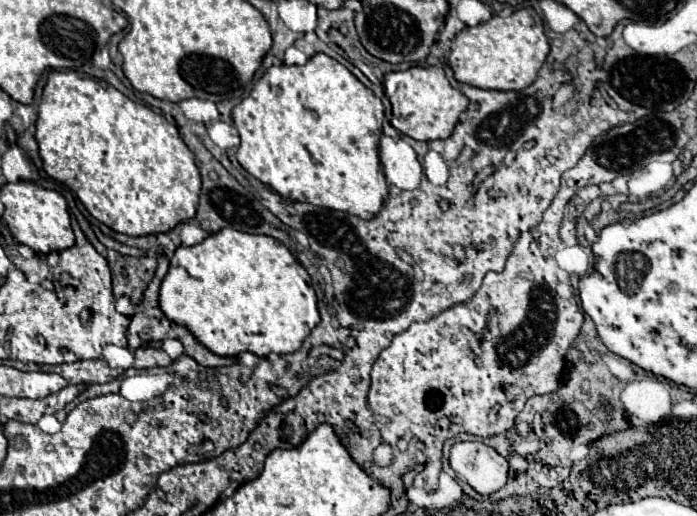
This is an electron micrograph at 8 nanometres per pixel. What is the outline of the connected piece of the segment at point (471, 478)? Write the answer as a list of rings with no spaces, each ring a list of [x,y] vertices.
[[[456,442],[450,450],[450,466],[478,494],[500,490],[508,478],[508,460],[484,442]]]

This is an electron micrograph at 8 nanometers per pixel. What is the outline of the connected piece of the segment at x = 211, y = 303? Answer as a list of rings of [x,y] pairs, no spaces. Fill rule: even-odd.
[[[224,228],[200,244],[180,246],[176,250],[160,286],[158,306],[166,318],[186,326],[216,356],[238,356],[240,352],[252,352],[256,356],[292,354],[320,322],[310,276],[290,250],[274,238],[244,234],[234,228]]]

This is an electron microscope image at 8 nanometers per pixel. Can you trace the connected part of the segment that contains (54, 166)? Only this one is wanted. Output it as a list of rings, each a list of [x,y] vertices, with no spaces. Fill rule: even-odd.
[[[72,70],[50,72],[36,120],[36,142],[44,162],[44,172],[74,190],[86,210],[116,232],[128,236],[168,232],[180,222],[196,216],[200,172],[194,154],[182,142],[178,128],[162,114],[132,102],[106,80],[102,84],[98,78]]]

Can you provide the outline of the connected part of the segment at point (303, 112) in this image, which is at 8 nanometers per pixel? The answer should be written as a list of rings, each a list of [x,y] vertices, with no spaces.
[[[316,54],[304,66],[270,66],[254,84],[250,96],[232,110],[232,122],[242,140],[236,160],[248,174],[264,186],[270,186],[282,198],[310,202],[370,220],[380,212],[388,196],[388,184],[378,158],[384,111],[381,99],[372,90],[346,66],[326,54]]]

